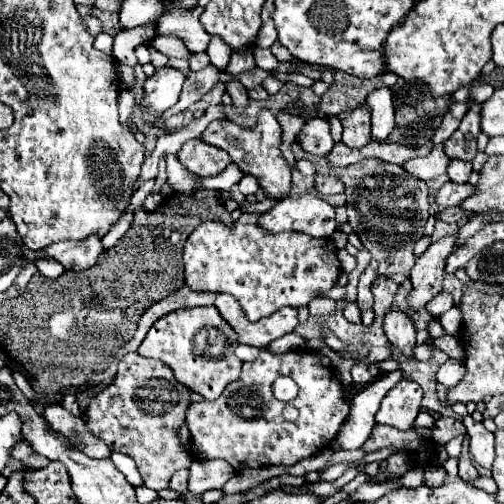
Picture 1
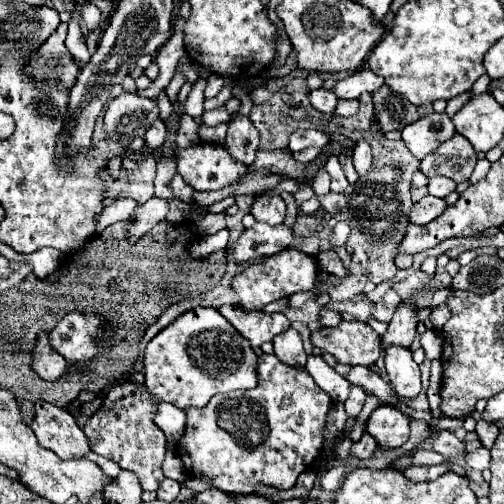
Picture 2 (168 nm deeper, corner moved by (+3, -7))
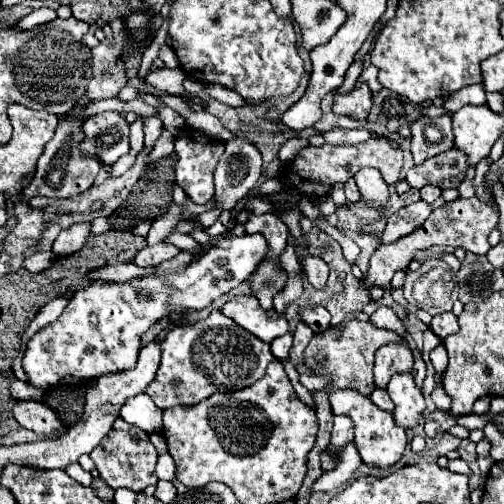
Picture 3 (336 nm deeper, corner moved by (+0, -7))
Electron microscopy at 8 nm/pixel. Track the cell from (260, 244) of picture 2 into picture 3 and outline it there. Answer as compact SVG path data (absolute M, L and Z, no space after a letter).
M259 232L227 236L207 248L181 274L155 272L125 284L111 282L79 290L55 322L29 340L23 368L29 374L31 384L47 390L57 384L77 384L133 368L137 364L139 338L153 322L175 312L187 314L203 310L249 278L257 266L267 260L267 252L269 244Z

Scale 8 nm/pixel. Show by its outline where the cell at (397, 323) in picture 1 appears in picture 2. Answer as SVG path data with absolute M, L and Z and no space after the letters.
M390 346L384 356L386 374L394 392L402 398L416 398L422 390L420 386L420 370L418 364L412 360L412 352L406 348Z

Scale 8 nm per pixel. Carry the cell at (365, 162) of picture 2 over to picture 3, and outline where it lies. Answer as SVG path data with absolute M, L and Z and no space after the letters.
M361 168L355 174L355 182L361 190L361 198L365 198L371 206L383 206L389 198L387 184L383 184L383 176L377 168Z

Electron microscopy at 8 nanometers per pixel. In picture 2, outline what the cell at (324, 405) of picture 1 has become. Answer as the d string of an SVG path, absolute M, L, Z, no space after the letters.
M262 354L258 358L258 386L252 388L252 390L234 390L234 392L228 392L228 394L216 394L208 406L204 408L186 408L186 428L184 428L184 434L180 438L180 442L176 444L178 448L178 454L184 462L184 468L188 470L190 476L196 476L200 480L212 480L212 486L214 488L220 488L224 492L230 492L230 494L244 494L244 496L250 496L254 494L254 488L256 484L264 484L264 486L274 486L278 490L288 490L296 484L296 478L308 470L312 466L312 462L318 458L318 454L322 452L322 446L324 446L324 424L326 424L326 414L332 406L332 400L330 396L312 380L312 376L304 370L304 368L294 368L294 366L288 366L288 364L282 364L274 354Z

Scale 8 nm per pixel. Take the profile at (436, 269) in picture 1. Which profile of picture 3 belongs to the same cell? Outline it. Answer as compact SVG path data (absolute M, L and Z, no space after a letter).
M403 338L401 342L389 342L377 350L375 360L375 384L387 386L387 380L395 372L411 372L413 370L413 354L409 342Z

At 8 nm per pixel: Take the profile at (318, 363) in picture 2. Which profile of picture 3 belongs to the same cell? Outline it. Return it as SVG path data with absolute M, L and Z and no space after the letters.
M343 388L343 390L333 390L331 396L331 408L333 414L347 414L355 420L355 446L363 458L365 464L369 466L391 466L395 464L405 450L407 444L407 436L405 436L405 428L401 428L391 412L385 412L381 408L377 408L369 396L363 396L361 392L353 390L353 388Z

